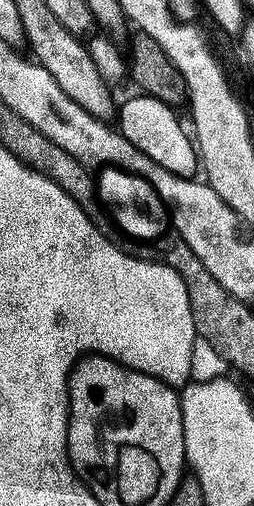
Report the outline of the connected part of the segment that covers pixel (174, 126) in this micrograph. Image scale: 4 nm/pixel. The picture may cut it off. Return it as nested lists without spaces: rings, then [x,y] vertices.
[[[138,95],[121,106],[118,113],[118,128],[143,154],[160,167],[165,167],[180,178],[193,180],[200,171],[200,160],[193,138],[182,127],[173,106],[147,95]]]

